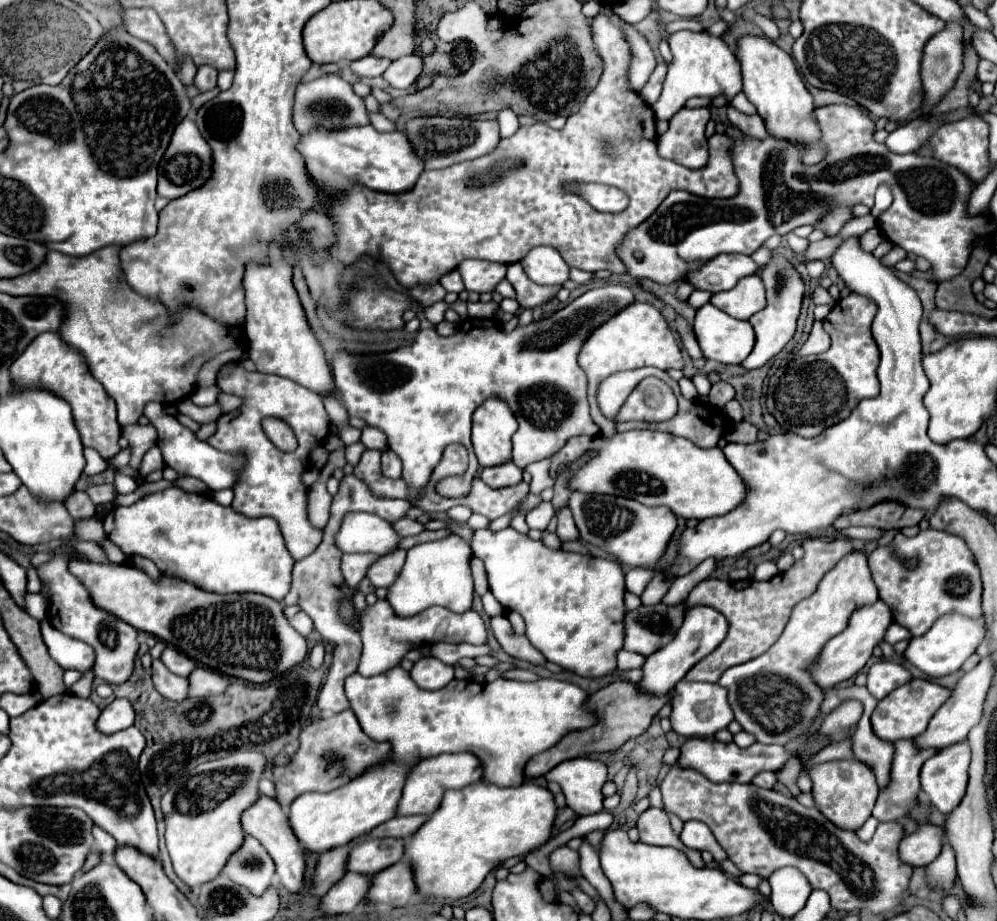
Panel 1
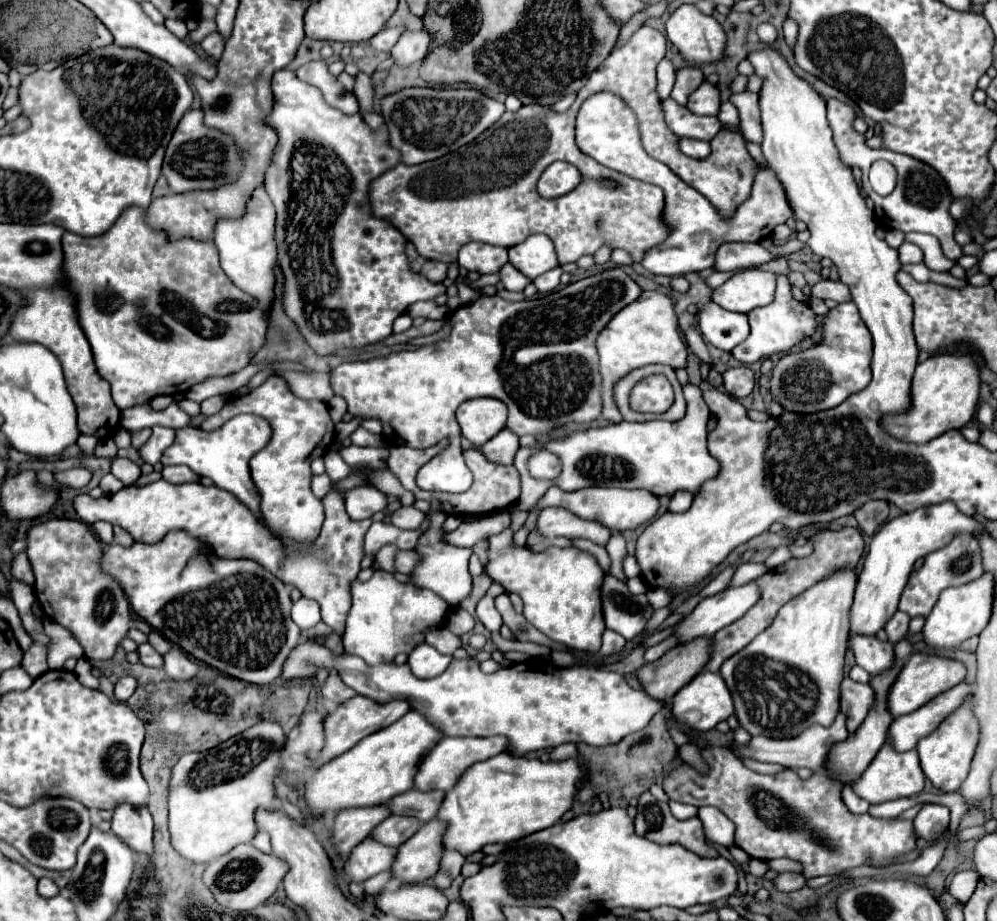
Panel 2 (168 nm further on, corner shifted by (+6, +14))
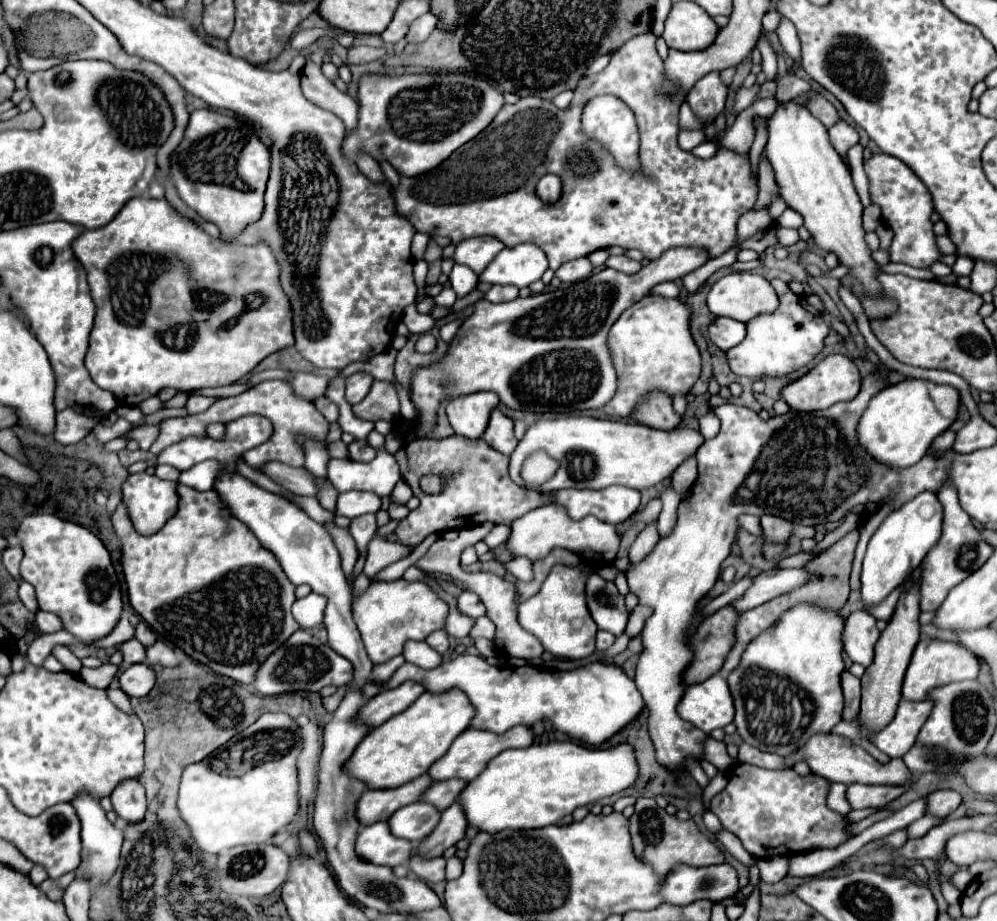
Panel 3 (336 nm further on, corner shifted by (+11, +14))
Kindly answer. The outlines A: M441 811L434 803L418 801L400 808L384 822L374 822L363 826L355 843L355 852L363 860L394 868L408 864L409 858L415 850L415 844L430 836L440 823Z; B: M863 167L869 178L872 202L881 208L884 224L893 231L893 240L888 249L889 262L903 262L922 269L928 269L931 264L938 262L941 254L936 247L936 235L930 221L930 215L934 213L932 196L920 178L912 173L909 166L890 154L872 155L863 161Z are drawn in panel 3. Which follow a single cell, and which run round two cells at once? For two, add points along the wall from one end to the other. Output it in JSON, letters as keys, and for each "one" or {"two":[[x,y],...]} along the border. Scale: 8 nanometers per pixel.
{"A":{"two":[[387,821],[389,829],[393,833],[398,837],[407,839],[414,845]]},"B":"one"}

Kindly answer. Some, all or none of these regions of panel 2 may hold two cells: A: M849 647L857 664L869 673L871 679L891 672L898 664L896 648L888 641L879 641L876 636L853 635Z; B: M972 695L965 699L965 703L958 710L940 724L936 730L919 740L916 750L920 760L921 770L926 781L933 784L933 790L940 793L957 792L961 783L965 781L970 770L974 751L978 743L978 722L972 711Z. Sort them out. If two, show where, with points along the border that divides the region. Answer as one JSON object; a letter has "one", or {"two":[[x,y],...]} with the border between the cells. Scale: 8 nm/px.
{"A":"one","B":"one"}

